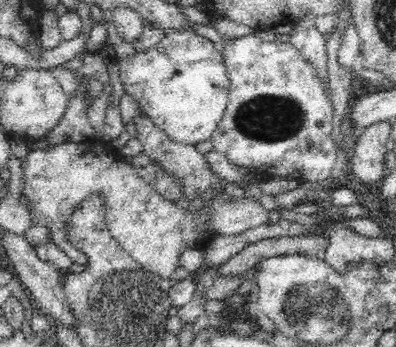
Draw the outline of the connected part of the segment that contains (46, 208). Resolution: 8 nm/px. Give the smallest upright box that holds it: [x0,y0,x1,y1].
[22,140,270,280]

